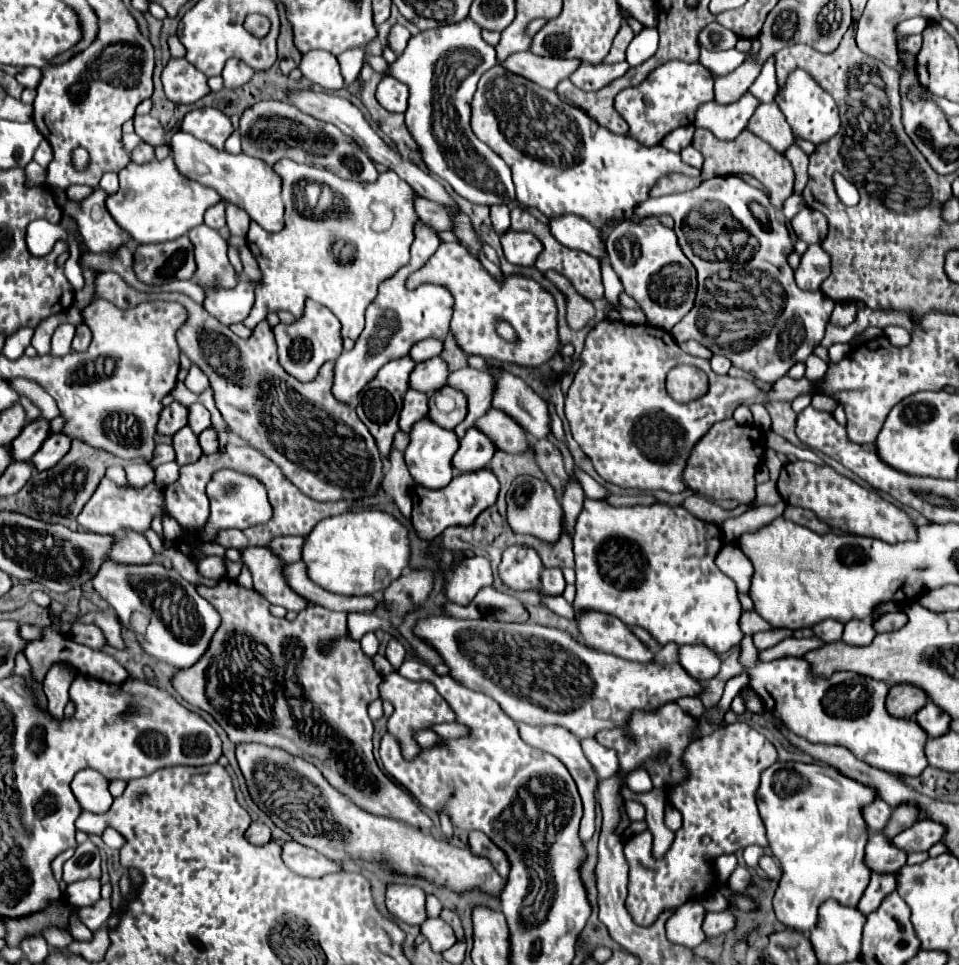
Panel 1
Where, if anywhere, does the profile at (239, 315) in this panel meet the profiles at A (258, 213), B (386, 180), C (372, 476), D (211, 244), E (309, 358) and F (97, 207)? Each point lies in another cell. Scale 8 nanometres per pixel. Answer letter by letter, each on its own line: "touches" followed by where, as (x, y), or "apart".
A: apart
B: touches (253, 301)
C: touches (214, 316)
D: touches (223, 287)
E: apart
F: apart

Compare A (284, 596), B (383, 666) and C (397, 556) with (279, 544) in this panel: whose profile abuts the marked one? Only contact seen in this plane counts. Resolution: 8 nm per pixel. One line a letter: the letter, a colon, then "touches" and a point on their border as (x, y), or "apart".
A: touches (274, 554)
B: apart
C: touches (301, 548)

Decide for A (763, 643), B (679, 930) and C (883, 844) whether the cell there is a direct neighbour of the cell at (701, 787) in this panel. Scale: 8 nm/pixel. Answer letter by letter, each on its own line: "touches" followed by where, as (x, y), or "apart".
A: apart
B: touches (685, 902)
C: apart

